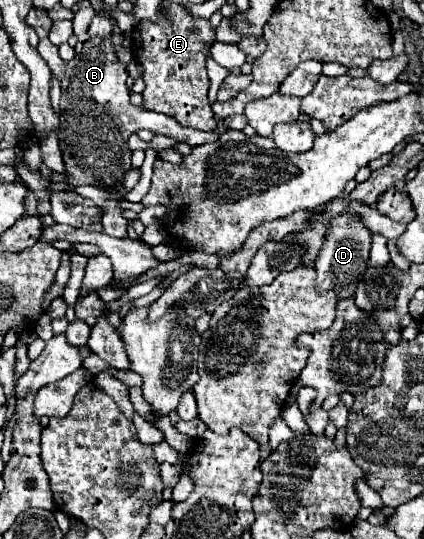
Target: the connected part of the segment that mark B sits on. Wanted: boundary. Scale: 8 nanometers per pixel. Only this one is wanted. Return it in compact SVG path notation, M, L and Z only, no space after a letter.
M48 39L40 41L38 51L62 85L62 101L60 101L62 113L60 113L58 139L60 139L60 149L62 149L62 159L64 159L64 169L66 169L64 181L70 185L92 185L92 187L98 187L104 191L124 189L124 185L122 185L124 175L132 169L132 165L130 165L132 151L128 149L128 137L140 129L150 129L150 131L156 129L158 131L158 125L152 119L172 119L172 117L154 113L154 111L148 111L148 109L142 109L142 107L136 107L130 103L130 91L126 85L128 71L122 63L118 63L110 39L86 41L82 53L76 55L72 61L60 59L58 47L52 45Z

